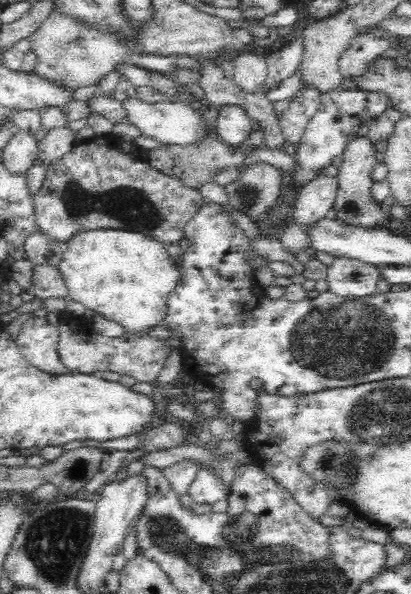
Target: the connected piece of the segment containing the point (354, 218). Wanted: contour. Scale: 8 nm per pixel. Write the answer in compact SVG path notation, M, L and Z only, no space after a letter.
M361 136L347 144L340 156L343 164L338 168L338 188L331 212L327 215L328 219L338 220L350 226L382 228L383 221L389 217L382 213L382 208L380 207L382 202L376 200L371 191L373 181L370 177L370 172L372 172L377 162L376 153L374 143L367 136Z

